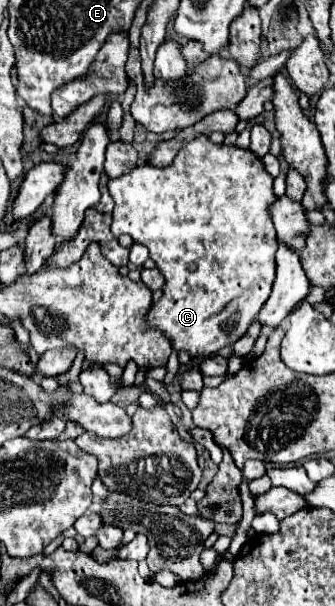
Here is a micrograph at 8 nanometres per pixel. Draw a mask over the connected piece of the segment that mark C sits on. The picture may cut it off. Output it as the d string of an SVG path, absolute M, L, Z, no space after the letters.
M199 136L199 138L191 140L191 142L187 142L179 150L179 154L175 156L173 164L169 164L165 168L143 164L143 166L137 166L135 170L123 174L123 178L109 180L109 192L111 192L111 196L115 200L111 234L115 234L115 238L119 238L121 234L129 234L135 242L147 246L151 258L155 260L157 268L165 276L163 298L157 304L153 304L151 314L147 316L149 324L159 328L161 332L165 332L165 336L171 340L175 350L187 350L193 358L211 356L217 350L221 350L223 346L231 346L235 340L239 340L247 332L249 324L257 318L261 306L267 302L267 298L271 294L273 280L275 280L275 250L277 250L279 244L277 244L277 236L275 236L277 232L275 232L271 216L269 216L269 206L277 198L273 194L273 178L263 168L263 162L251 150L243 150L243 148L237 148L237 146L225 146L225 144L213 144L207 136Z

